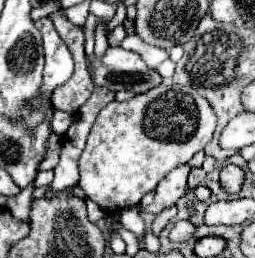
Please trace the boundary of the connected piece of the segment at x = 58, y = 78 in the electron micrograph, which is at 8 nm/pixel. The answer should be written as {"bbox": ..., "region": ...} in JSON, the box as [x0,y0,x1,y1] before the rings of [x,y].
{"bbox":[36,18,74,96],"region":[[[48,18],[36,20],[36,28],[42,32],[44,40],[44,56],[46,56],[46,66],[44,66],[44,82],[42,90],[46,96],[52,94],[52,90],[66,80],[70,80],[74,72],[74,62],[70,56],[70,50],[54,30],[52,22]]]}

